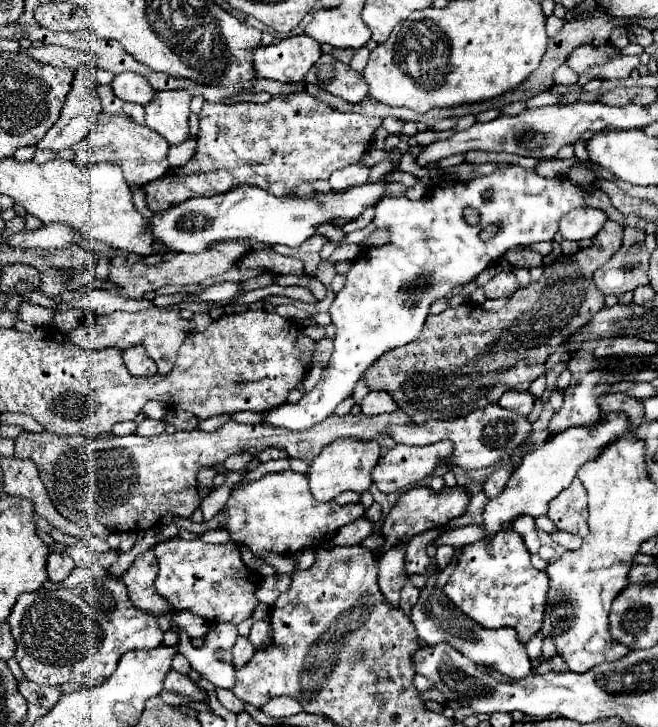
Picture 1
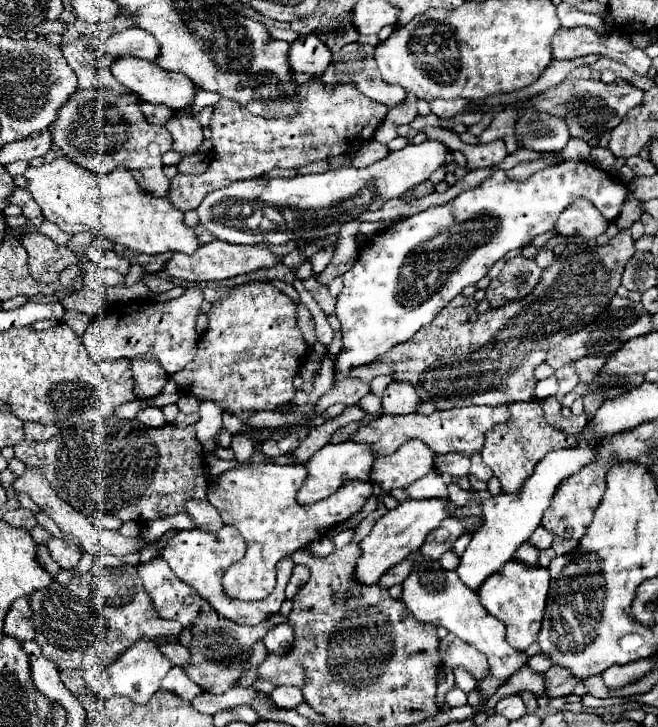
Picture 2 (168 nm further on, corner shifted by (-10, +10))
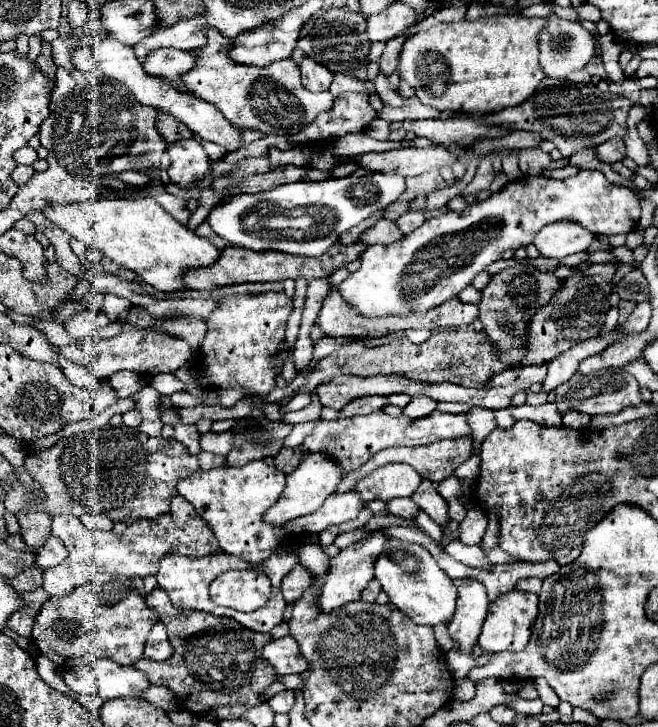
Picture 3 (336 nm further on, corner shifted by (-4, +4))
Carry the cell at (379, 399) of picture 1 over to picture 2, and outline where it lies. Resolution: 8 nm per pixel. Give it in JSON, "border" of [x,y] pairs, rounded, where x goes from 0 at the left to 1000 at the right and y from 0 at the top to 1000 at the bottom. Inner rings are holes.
{"border":[[[596,525],[581,545],[587,569],[626,569],[638,556],[641,547],[623,525]]]}

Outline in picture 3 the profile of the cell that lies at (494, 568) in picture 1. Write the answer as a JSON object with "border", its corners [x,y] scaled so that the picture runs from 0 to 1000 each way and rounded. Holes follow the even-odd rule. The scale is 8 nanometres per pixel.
{"border":[[[775,812],[769,817],[760,817],[751,828],[742,834],[739,856],[729,869],[729,891],[733,894],[748,894],[748,897],[790,897],[799,891],[809,861],[818,845],[818,820],[812,814],[793,814],[793,812]]]}

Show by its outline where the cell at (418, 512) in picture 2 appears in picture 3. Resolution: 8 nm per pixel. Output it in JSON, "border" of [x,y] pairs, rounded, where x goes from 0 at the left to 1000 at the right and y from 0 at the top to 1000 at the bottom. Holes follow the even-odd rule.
{"border":[[[571,729],[559,740],[532,748],[511,768],[502,770],[502,790],[495,795],[495,803],[486,812],[486,823],[483,823],[483,831],[492,842],[511,839],[511,836],[547,823],[556,803],[568,795],[568,770],[574,770],[574,765],[587,757],[587,746],[593,746],[593,743],[596,743],[596,737],[590,737],[581,729]]]}

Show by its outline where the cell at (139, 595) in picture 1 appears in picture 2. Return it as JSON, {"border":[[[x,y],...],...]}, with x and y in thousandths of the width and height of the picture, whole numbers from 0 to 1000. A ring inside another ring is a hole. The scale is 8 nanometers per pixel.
{"border":[[[246,768],[213,776],[210,790],[240,845],[252,853],[271,853],[292,872],[289,911],[280,916],[286,933],[319,955],[340,955],[347,946],[353,946],[371,930],[371,913],[377,911],[386,886],[395,883],[401,872],[419,858],[413,853],[404,853],[389,861],[374,861],[334,847],[316,828],[310,828],[310,823],[298,817],[298,812],[292,812],[292,806],[283,806],[277,798],[271,798]]]}

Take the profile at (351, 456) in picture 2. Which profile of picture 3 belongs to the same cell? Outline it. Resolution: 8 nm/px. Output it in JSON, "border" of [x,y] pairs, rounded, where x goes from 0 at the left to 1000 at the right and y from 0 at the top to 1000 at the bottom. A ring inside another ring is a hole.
{"border":[[[480,622],[465,624],[459,630],[456,641],[435,657],[435,674],[429,677],[426,688],[404,704],[404,715],[410,721],[432,721],[435,715],[480,704],[489,696],[489,691],[495,688],[495,682],[514,671],[520,655],[523,655],[523,649],[520,649],[520,644],[514,644],[511,633],[502,633],[498,627],[483,627]]]}

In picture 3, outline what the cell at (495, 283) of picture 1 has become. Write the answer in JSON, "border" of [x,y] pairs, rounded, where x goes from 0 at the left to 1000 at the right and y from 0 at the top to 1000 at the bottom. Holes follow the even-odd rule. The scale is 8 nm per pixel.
{"border":[[[781,366],[751,377],[745,391],[733,399],[733,413],[726,418],[729,426],[726,437],[736,446],[736,454],[742,457],[745,468],[763,484],[763,495],[772,503],[787,503],[793,492],[787,476],[796,476],[793,465],[799,459],[799,446],[805,443],[805,435],[836,413],[836,407],[848,399],[848,393],[851,385],[833,374],[821,374],[805,366]]]}

